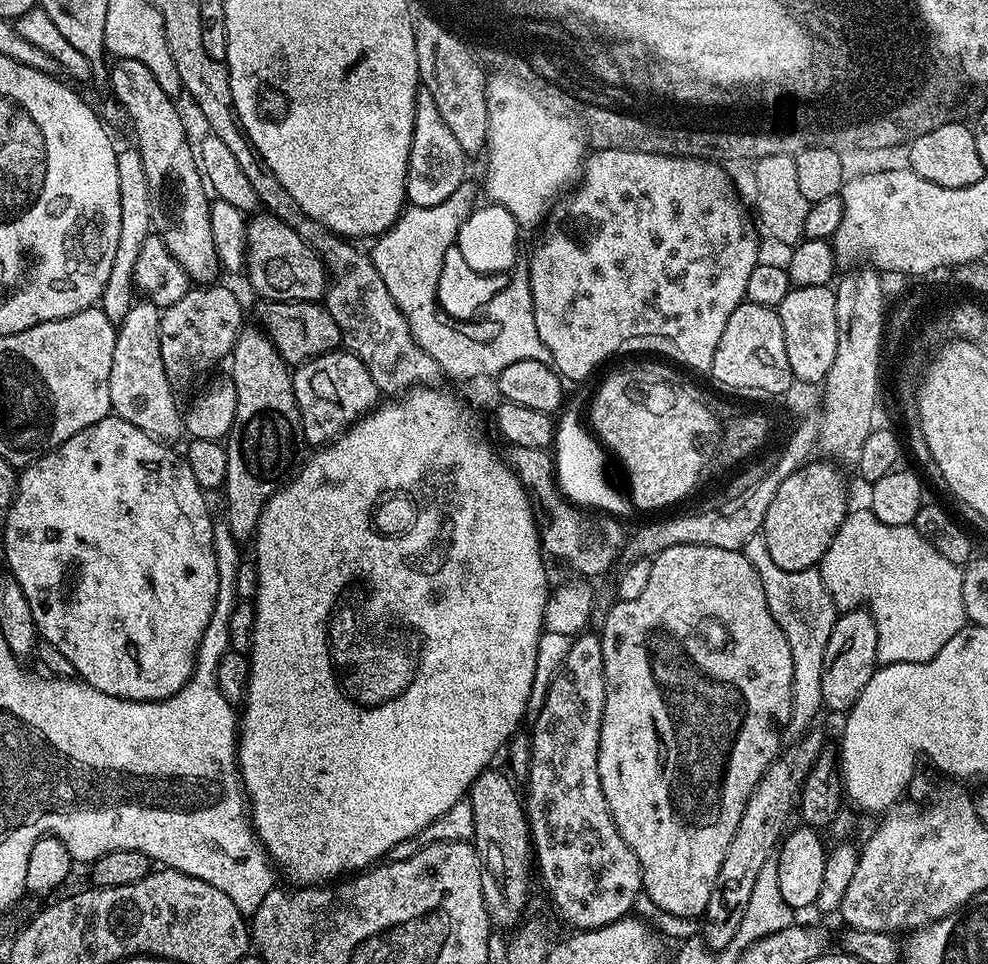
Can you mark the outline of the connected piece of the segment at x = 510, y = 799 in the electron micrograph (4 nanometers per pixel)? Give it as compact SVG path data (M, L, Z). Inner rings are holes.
M485 770L484 773L476 779L472 784L470 793L470 803L472 805L472 813L474 814L474 843L476 845L476 853L480 856L480 869L482 870L482 894L484 895L484 904L488 908L488 919L497 929L509 930L515 929L521 923L520 911L528 904L528 864L530 868L530 857L533 855L534 849L530 843L530 833L528 830L528 818L526 815L525 805L522 803L522 796L516 793L516 788L511 784L513 781L507 775L503 776L500 772L492 772L493 770Z

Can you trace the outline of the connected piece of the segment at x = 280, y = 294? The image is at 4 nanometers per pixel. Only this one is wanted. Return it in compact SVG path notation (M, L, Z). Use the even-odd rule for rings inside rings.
M256 214L247 221L248 247L246 273L261 301L311 300L320 302L330 283L324 261L312 245L302 242L286 222L271 214Z

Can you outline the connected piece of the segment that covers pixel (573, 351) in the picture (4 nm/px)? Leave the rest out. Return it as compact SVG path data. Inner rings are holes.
M596 150L585 159L578 183L571 189L572 197L564 204L564 217L553 215L543 225L544 233L541 234L540 241L528 260L526 279L527 288L533 296L534 323L538 328L538 335L542 338L546 350L550 350L552 367L565 381L586 379L603 360L610 359L627 340L636 340L639 336L664 336L665 342L672 347L673 354L686 367L704 374L711 373L718 338L722 338L722 330L726 330L726 321L729 320L730 314L734 314L738 305L745 303L746 282L750 279L750 270L754 270L754 266L762 260L760 244L756 241L757 225L748 224L743 206L736 201L732 180L720 168L723 167L719 163L697 160L694 156L642 154L634 150Z

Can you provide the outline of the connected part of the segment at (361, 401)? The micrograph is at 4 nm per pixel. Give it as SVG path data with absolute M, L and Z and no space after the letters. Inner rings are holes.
M347 350L327 352L321 356L315 356L312 360L295 365L292 372L292 389L294 390L294 398L300 407L303 439L307 443L309 440L310 443L316 444L312 446L327 445L336 437L341 436L345 428L351 428L361 416L377 407L382 396L380 389L376 387L374 378L370 378L366 366L362 366L360 359L353 352Z

